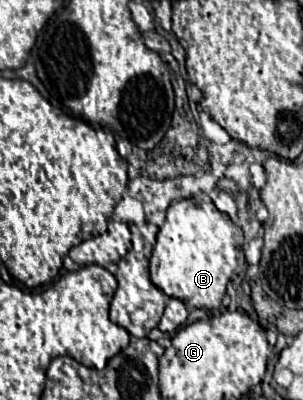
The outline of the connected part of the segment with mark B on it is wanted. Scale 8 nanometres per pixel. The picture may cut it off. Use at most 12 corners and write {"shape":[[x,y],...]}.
{"shape":[[211,201],[171,203],[150,279],[215,309],[237,267],[237,227]]}

